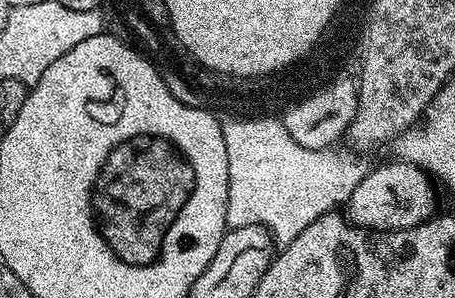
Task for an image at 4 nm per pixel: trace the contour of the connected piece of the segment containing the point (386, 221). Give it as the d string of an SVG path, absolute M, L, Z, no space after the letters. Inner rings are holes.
M392 162L385 163L382 167L375 168L374 171L373 168L366 170L363 181L359 181L359 185L355 185L355 193L351 193L347 204L349 222L354 223L357 227L364 227L370 233L374 231L406 231L409 227L417 227L421 223L426 223L439 211L437 208L438 188L427 172L413 163Z

